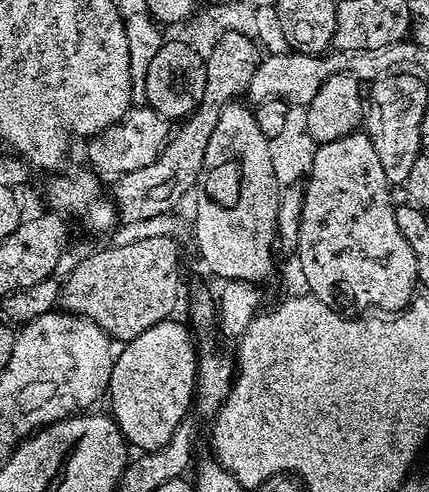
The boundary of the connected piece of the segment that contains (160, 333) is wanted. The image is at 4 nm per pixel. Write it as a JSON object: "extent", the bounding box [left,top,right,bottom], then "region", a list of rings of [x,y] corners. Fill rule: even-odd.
{"extent":[109,320,197,452],"region":[[[168,320],[161,324],[153,324],[141,336],[122,347],[123,350],[114,355],[112,376],[109,387],[111,398],[110,413],[119,425],[119,431],[132,447],[139,452],[156,452],[162,446],[169,444],[169,440],[177,432],[177,424],[188,417],[193,406],[195,396],[195,371],[197,369],[197,342],[192,331],[176,320]]]}

